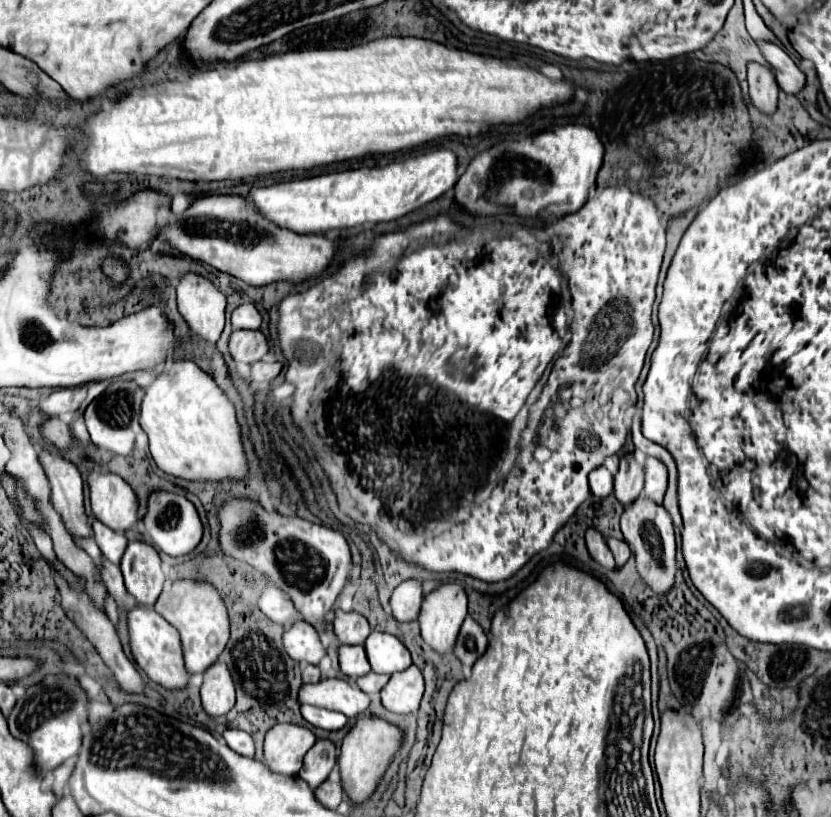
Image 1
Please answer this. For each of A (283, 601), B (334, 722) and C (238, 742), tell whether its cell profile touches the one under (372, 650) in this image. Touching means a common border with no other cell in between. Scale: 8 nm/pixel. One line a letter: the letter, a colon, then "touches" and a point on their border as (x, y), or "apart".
A: apart
B: apart
C: apart

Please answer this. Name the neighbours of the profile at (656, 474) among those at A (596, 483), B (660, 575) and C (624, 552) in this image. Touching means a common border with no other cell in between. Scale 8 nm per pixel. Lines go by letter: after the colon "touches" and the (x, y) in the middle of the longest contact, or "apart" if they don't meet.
A: apart
B: touches (651, 498)
C: apart

